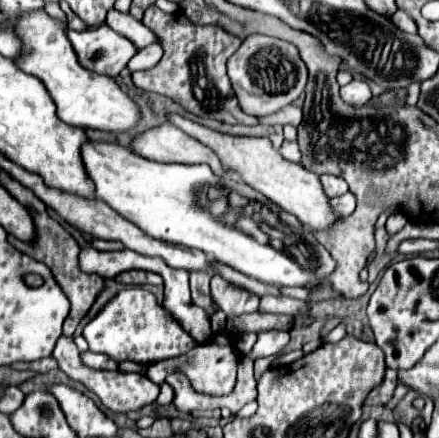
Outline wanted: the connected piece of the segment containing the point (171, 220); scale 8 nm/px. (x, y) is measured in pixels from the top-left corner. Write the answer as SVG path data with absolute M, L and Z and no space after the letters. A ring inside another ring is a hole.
M89 141L81 149L81 157L87 169L87 175L95 183L95 193L97 199L103 199L109 207L113 207L117 213L133 221L137 227L141 227L147 235L153 239L161 239L173 245L183 245L189 249L201 249L209 257L217 259L219 263L247 275L253 279L259 279L263 283L273 283L279 287L305 287L307 283L321 281L333 273L337 267L333 263L333 257L329 251L315 239L313 233L309 233L303 223L297 217L291 217L291 213L285 213L283 209L275 209L269 199L265 199L261 193L251 189L245 183L237 183L231 179L217 179L213 175L209 165L167 165L167 163L153 163L145 157L139 157L127 147L115 145L115 143L99 143L99 141ZM203 185L211 187L227 187L229 191L237 191L243 197L251 201L259 201L271 209L275 209L289 227L301 235L307 243L313 245L315 257L319 261L319 269L303 269L295 259L291 259L287 253L273 249L271 245L261 245L253 237L245 235L241 229L231 227L215 219L207 209L201 207L199 203L199 189Z

